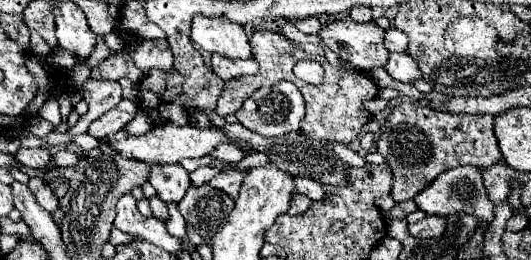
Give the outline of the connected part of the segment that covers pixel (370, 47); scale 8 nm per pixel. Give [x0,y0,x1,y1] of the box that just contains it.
[294,18,388,70]

